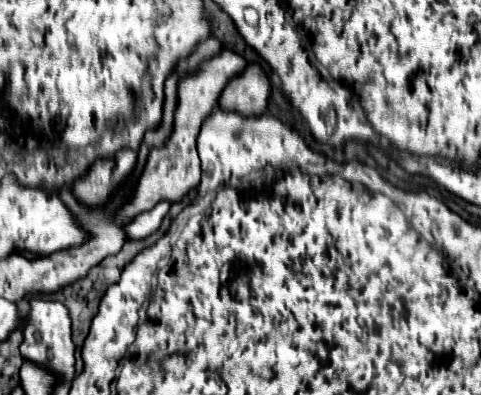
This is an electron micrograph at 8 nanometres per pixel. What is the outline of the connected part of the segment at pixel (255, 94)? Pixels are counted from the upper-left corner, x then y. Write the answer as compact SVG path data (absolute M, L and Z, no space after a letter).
M248 65L220 93L218 105L224 111L262 115L270 97L270 81L260 65Z

